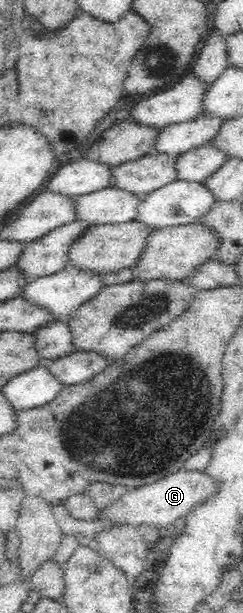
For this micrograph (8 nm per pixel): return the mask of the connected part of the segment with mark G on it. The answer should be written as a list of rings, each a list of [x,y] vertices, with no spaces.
[[[181,469],[151,484],[127,491],[118,501],[115,501],[106,511],[98,512],[95,520],[101,518],[116,520],[125,524],[150,524],[158,529],[172,527],[177,518],[186,518],[188,514],[207,499],[218,493],[220,480],[209,476],[204,470]]]

